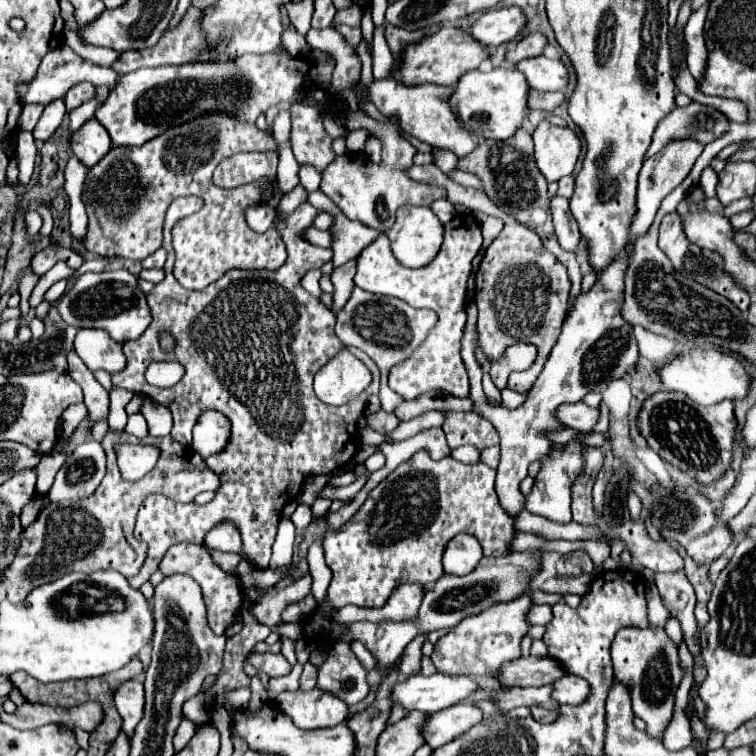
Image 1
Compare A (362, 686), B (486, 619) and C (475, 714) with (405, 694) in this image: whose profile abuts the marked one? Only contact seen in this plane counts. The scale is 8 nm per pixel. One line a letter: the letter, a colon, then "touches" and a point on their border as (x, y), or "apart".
A: apart
B: touches (452, 674)
C: touches (449, 706)

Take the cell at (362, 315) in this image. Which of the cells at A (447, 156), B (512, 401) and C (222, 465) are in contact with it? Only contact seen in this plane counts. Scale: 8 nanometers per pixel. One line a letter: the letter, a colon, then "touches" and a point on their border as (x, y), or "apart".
A: apart
B: apart
C: touches (336, 334)

